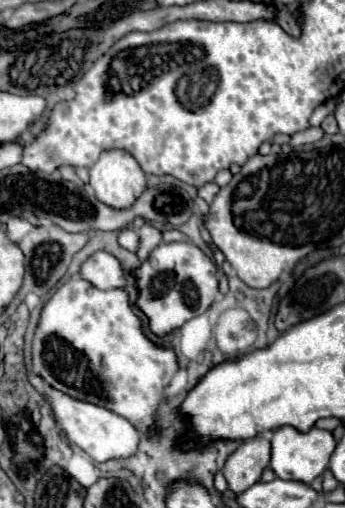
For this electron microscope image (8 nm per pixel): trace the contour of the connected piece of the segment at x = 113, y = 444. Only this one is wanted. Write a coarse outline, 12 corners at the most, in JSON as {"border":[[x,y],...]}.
{"border":[[52,389],[68,441],[96,463],[124,459],[140,433],[110,409]]}

